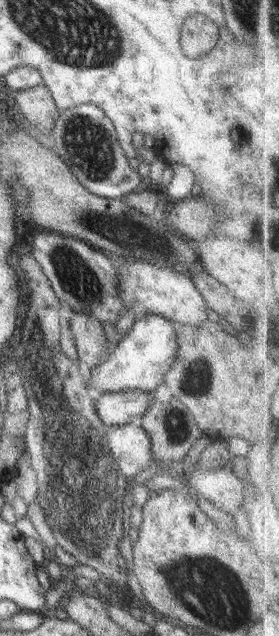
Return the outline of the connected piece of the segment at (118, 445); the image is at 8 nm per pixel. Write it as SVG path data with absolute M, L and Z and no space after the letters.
M131 424L111 426L106 438L110 453L119 463L125 477L135 477L155 461L150 437L141 427Z

